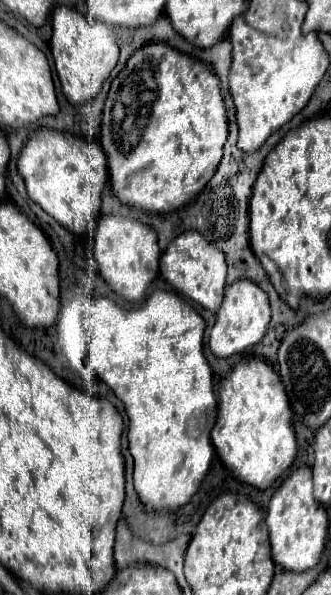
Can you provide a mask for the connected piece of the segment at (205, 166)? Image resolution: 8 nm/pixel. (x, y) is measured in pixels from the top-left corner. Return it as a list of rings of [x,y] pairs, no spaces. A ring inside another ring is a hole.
[[[144,45],[112,81],[102,113],[102,149],[108,157],[112,193],[130,207],[138,207],[146,213],[170,213],[188,205],[214,175],[222,159],[226,137],[228,119],[218,75],[210,65],[176,53],[170,45]],[[116,101],[122,101],[122,107],[116,107]]]

